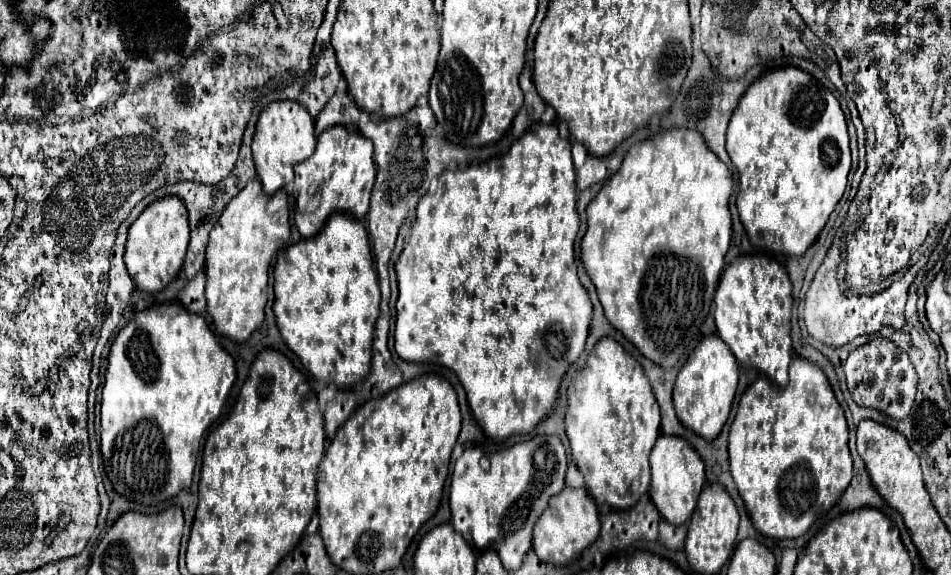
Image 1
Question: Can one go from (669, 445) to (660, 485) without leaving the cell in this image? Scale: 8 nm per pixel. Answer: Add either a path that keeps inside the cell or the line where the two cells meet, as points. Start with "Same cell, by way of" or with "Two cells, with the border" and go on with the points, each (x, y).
Same cell, by way of (665, 462)

